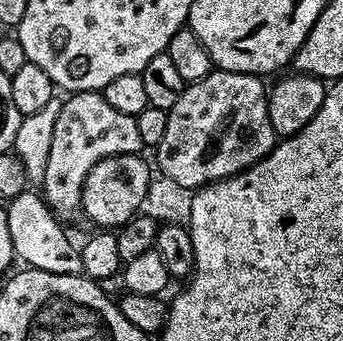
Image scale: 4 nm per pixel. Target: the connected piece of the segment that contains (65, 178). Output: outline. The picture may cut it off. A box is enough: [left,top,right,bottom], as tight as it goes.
[42,90,142,220]

